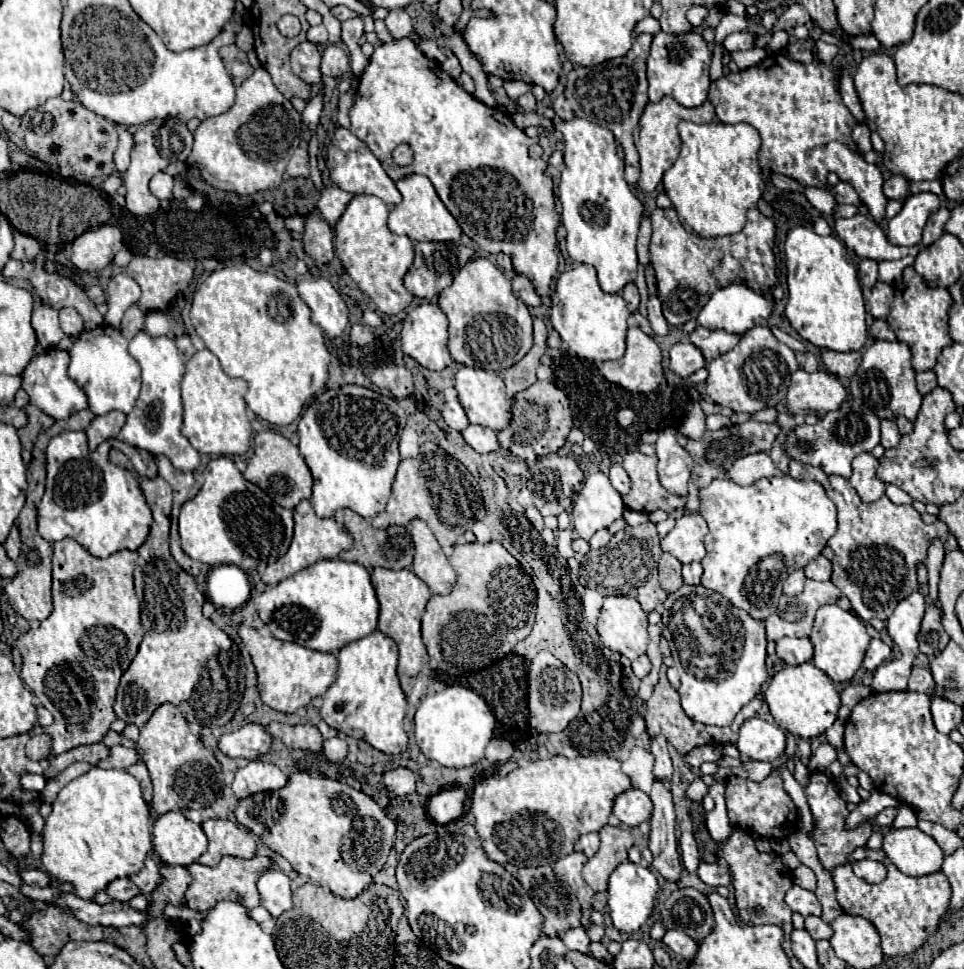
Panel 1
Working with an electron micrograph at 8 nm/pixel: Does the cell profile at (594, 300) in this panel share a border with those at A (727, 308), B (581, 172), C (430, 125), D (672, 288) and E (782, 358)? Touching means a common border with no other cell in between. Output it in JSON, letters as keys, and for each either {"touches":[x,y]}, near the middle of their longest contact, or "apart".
{"A":"apart","B":{"touches":[600,285]},"C":{"touches":[552,285]},"D":"apart","E":"apart"}

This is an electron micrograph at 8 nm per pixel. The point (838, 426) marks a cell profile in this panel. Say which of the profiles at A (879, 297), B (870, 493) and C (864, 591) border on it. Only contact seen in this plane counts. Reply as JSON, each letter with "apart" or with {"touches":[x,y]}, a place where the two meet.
{"A":"apart","B":{"touches":[853,461]},"C":{"touches":[838,475]}}

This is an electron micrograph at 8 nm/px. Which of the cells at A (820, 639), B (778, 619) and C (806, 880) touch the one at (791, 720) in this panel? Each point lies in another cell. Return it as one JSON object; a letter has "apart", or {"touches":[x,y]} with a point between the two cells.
{"A":{"touches":[824,672]},"B":"apart","C":"apart"}

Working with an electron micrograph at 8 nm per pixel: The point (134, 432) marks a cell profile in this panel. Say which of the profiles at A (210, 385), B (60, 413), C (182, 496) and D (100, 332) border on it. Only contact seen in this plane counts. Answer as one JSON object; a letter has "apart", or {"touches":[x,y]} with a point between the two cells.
{"A":{"touches":[183,412]},"B":"apart","C":{"touches":[174,465]},"D":{"touches":[139,376]}}

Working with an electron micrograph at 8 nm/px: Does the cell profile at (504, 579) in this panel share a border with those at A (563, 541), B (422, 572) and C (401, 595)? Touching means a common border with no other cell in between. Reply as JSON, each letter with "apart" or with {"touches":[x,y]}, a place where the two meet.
{"A":"apart","B":{"touches":[455,578]},"C":{"touches":[421,623]}}

